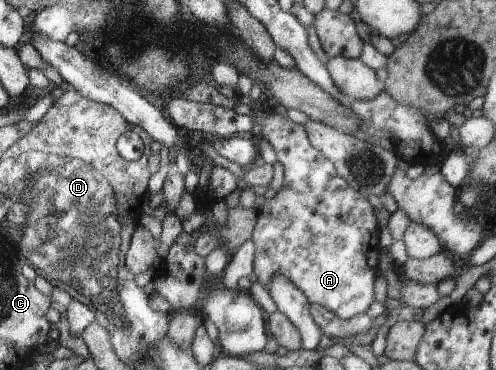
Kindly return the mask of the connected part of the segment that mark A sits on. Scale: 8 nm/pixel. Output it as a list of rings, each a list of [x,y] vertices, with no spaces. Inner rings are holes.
[[[267,108],[265,113],[253,112],[250,116],[256,121],[256,129],[251,129],[250,133],[260,139],[266,139],[272,145],[277,161],[284,167],[284,181],[283,186],[276,192],[272,198],[265,199],[264,204],[260,206],[257,211],[256,225],[254,226],[251,238],[255,245],[255,260],[253,263],[253,279],[260,281],[264,287],[274,276],[283,275],[290,278],[303,292],[306,294],[311,304],[318,304],[326,306],[332,313],[335,313],[340,319],[347,320],[358,314],[364,314],[364,311],[372,305],[374,301],[374,281],[376,281],[376,267],[372,267],[368,263],[368,259],[378,259],[378,219],[376,213],[370,205],[370,201],[366,195],[360,195],[354,191],[354,187],[347,182],[337,171],[334,164],[327,158],[320,150],[311,144],[310,135],[307,133],[305,127],[297,124],[287,117],[280,114],[274,114]]]

